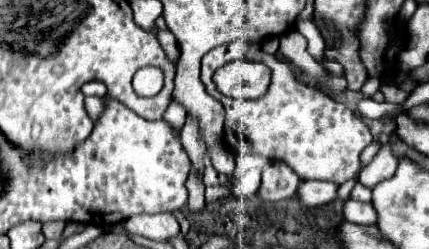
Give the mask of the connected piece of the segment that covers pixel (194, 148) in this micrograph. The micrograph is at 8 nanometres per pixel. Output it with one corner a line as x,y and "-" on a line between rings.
192,118
186,120
186,124
182,128
182,134
180,134
180,140
182,140
182,146
184,146
186,154
190,156
190,160
194,162
194,166
198,166
198,170
202,174
204,168
208,166
208,160
206,160
202,142
200,142
200,134
196,130
196,122
192,122

